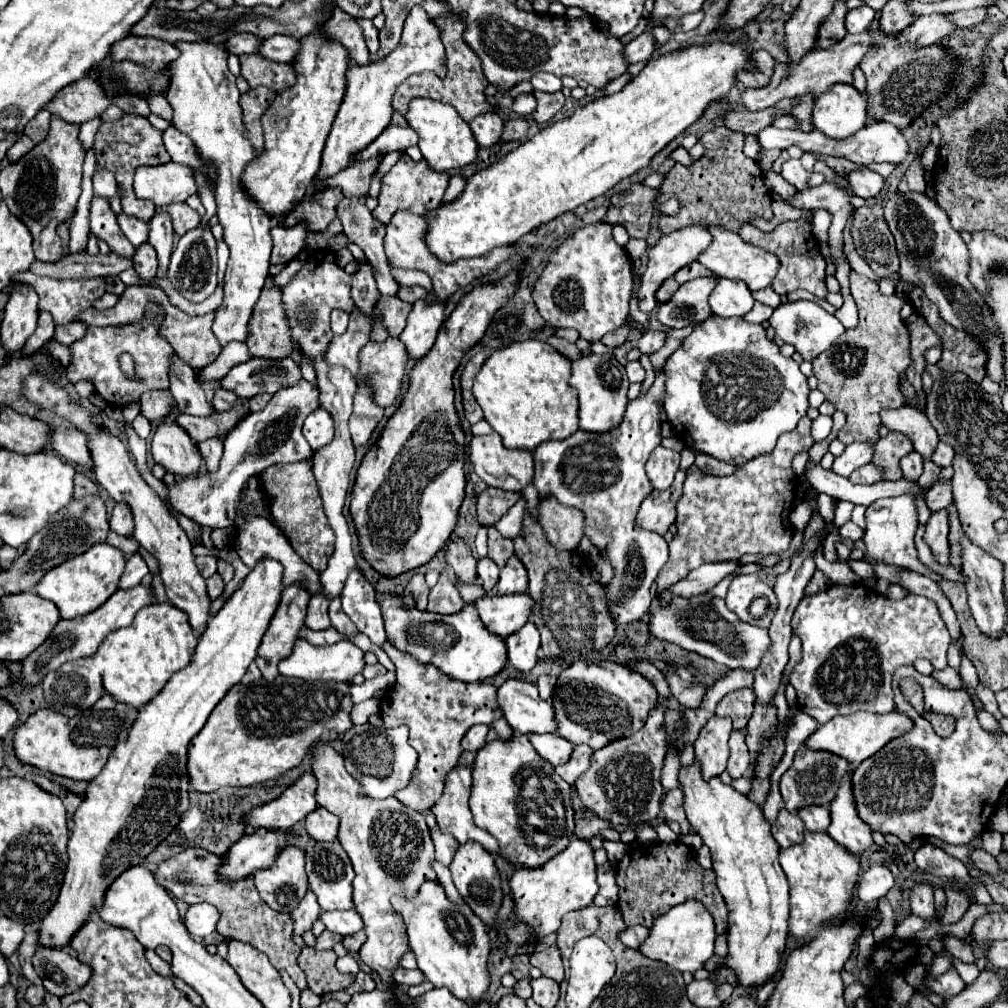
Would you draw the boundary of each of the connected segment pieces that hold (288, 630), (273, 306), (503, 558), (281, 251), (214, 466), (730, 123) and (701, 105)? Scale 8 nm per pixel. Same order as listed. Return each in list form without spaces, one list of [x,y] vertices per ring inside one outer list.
[[[297,583],[283,589],[279,613],[275,613],[275,617],[271,619],[267,637],[263,637],[263,645],[259,645],[259,653],[255,659],[257,667],[263,673],[263,679],[268,682],[273,682],[279,675],[279,661],[291,653],[295,641],[299,639],[299,631],[305,625],[309,599],[309,591],[301,589],[301,585]]]
[[[269,275],[267,281],[265,281],[265,287],[261,289],[261,297],[253,309],[253,315],[249,319],[249,325],[247,325],[247,347],[249,347],[249,353],[251,357],[261,357],[261,359],[273,359],[273,361],[279,361],[279,359],[285,359],[285,357],[297,357],[301,351],[299,351],[299,345],[293,341],[291,337],[291,327],[287,323],[287,317],[285,317],[285,305],[283,305],[283,299],[281,299],[281,287],[275,285],[273,277]]]
[[[485,527],[487,535],[489,535],[489,557],[499,565],[505,567],[507,559],[513,557],[513,541],[505,539],[495,527]]]
[[[297,223],[295,227],[283,227],[277,225],[271,229],[273,237],[273,251],[271,251],[271,263],[289,263],[293,257],[297,257],[305,247],[307,239],[307,227],[305,223]]]
[[[213,437],[213,439],[207,439],[207,441],[201,441],[199,443],[199,451],[205,459],[205,465],[207,465],[207,471],[209,473],[215,473],[219,469],[219,461],[223,457],[223,443]]]
[[[767,107],[767,109],[761,109],[761,111],[745,111],[745,113],[729,113],[725,117],[725,125],[733,131],[741,131],[741,133],[751,133],[751,135],[757,135],[761,129],[769,127],[773,123],[773,117],[779,117],[779,115],[785,115],[789,111],[785,109],[779,109],[779,107]]]
[[[713,41],[677,49],[665,55],[653,55],[643,71],[633,77],[619,93],[599,97],[585,107],[579,107],[571,117],[545,127],[541,133],[521,143],[501,161],[469,177],[465,189],[453,203],[427,211],[425,243],[429,251],[443,263],[483,257],[497,247],[513,245],[533,229],[613,189],[621,179],[647,167],[653,155],[669,145],[695,121],[699,121],[711,103],[725,99],[733,83],[737,83],[737,73],[755,71],[755,61],[751,55],[753,51],[745,41]]]

